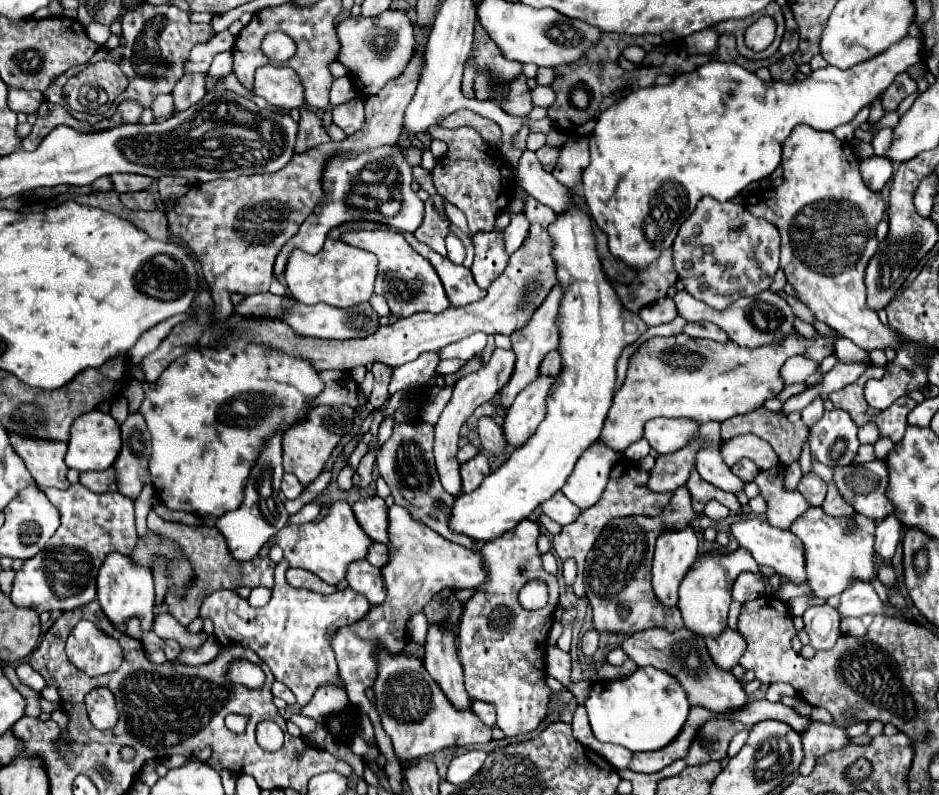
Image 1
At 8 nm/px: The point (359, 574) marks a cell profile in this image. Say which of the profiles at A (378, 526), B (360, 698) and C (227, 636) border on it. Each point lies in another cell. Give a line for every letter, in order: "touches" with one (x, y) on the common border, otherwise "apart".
A: apart
B: touches (385, 589)
C: touches (361, 594)

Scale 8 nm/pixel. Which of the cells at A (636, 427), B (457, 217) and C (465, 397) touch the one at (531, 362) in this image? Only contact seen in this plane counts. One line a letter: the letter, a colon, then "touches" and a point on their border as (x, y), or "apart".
A: apart
B: apart
C: touches (512, 371)

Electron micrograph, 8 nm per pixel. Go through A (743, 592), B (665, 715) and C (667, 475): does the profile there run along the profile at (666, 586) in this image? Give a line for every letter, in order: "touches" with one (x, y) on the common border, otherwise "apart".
A: apart
B: apart
C: apart

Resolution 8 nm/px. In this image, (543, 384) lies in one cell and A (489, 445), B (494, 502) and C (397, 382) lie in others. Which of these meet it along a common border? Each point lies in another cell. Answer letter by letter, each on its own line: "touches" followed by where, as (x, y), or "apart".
A: touches (503, 434)
B: touches (544, 414)
C: apart

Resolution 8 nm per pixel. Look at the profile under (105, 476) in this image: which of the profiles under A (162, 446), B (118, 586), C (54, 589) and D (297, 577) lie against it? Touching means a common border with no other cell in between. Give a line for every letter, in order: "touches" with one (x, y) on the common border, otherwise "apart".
A: apart
B: apart
C: touches (95, 491)
D: apart

